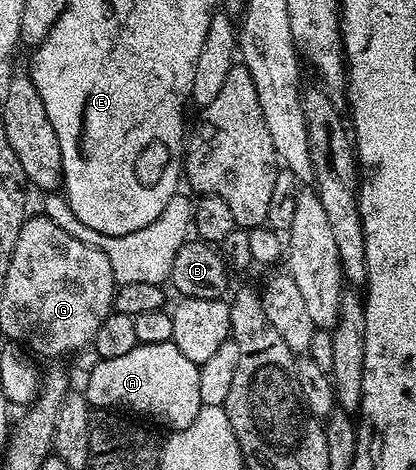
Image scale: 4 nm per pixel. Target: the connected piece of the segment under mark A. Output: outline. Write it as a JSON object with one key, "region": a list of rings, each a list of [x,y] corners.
{"region":[[[172,340],[161,343],[137,344],[134,349],[127,351],[127,355],[119,355],[116,359],[100,359],[97,366],[89,373],[85,381],[83,392],[93,409],[108,409],[110,411],[126,411],[130,409],[138,418],[150,417],[161,425],[166,425],[166,430],[176,431],[185,429],[191,423],[195,423],[195,415],[203,408],[199,399],[199,366]]]}

